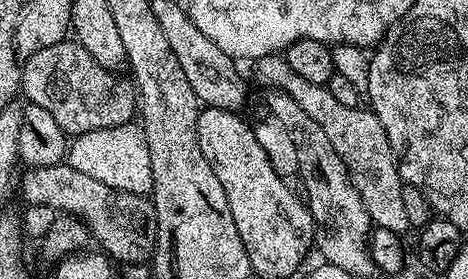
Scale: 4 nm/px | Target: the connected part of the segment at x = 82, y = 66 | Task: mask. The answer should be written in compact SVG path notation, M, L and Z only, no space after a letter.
M64 41L57 45L49 45L49 49L39 49L37 53L28 56L21 67L23 73L22 94L27 94L26 102L30 105L41 105L41 109L57 120L57 125L69 137L81 133L93 133L95 129L113 129L119 125L132 122L137 115L137 92L134 82L122 74L105 69L89 57L89 53L81 44L74 41Z

